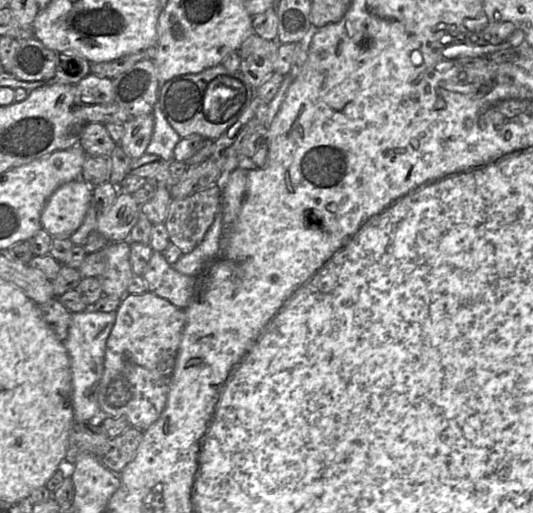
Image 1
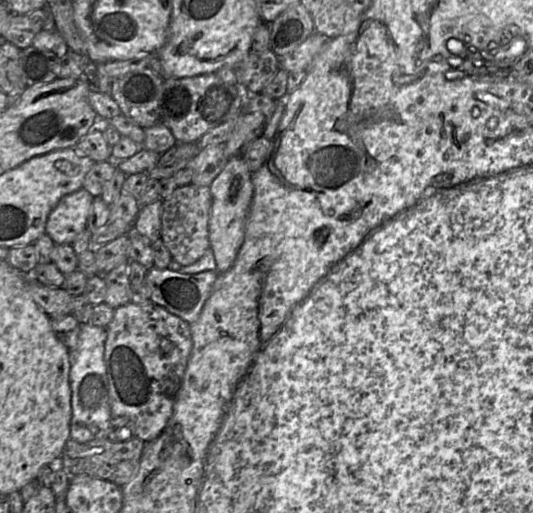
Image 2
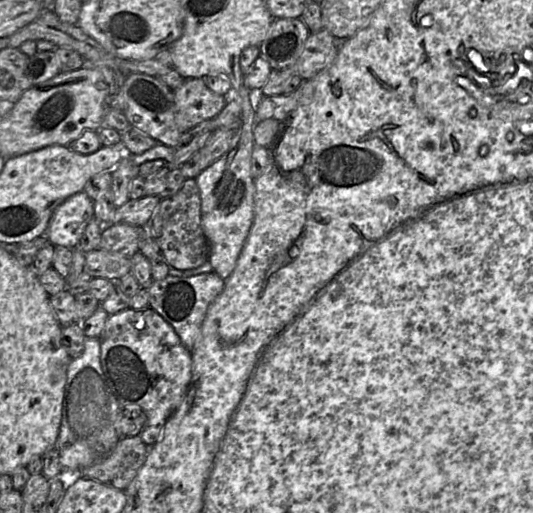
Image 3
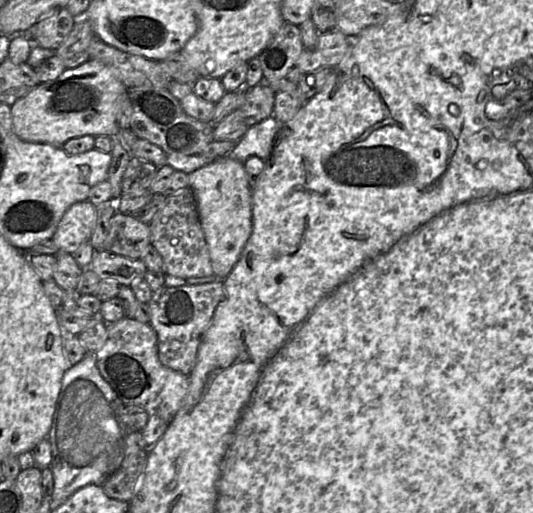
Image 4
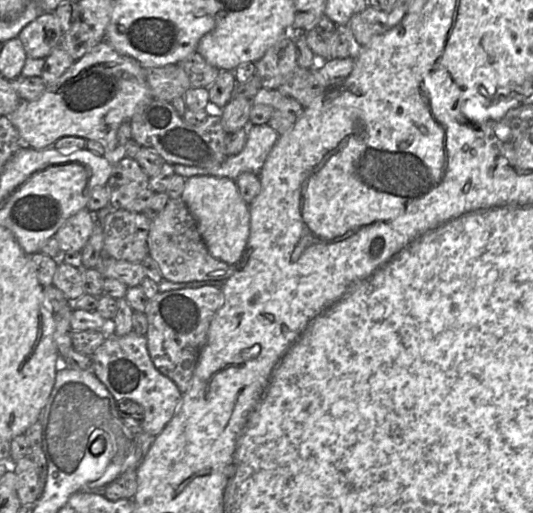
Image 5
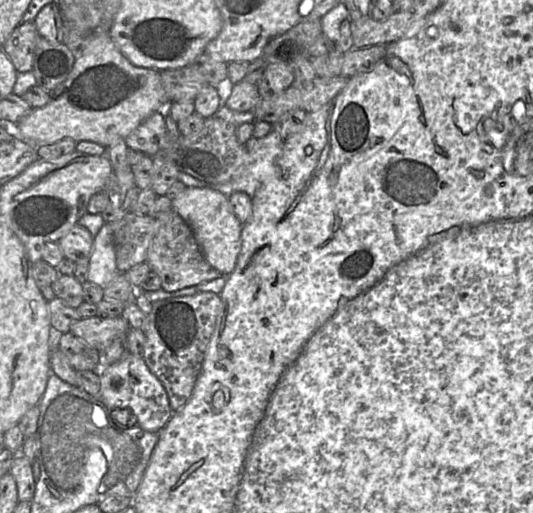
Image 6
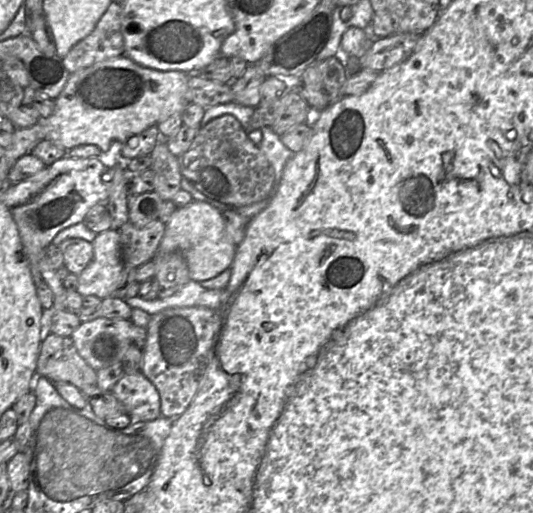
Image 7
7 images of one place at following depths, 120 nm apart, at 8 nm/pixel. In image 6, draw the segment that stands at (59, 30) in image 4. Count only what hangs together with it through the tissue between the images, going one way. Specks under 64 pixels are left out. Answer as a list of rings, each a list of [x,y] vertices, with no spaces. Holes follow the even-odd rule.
[[[33,21],[21,23],[2,46],[18,73],[31,71],[34,49],[40,35]]]

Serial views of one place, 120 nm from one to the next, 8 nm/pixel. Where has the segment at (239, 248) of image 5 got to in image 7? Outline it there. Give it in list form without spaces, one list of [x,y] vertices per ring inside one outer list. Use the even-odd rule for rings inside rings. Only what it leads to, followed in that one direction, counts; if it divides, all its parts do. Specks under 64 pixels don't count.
[[[193,201],[187,206],[177,208],[166,223],[159,253],[180,253],[187,263],[190,279],[203,282],[232,267],[237,247],[227,235],[221,212],[208,203]]]

